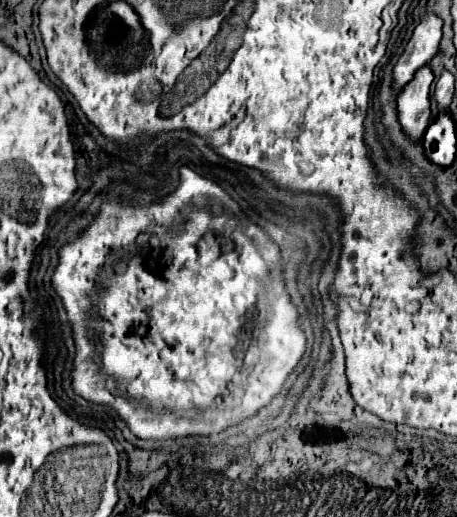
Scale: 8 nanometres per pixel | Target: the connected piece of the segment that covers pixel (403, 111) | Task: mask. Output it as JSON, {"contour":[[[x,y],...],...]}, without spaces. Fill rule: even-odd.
{"contour":[[[422,67],[418,75],[406,85],[406,91],[398,97],[398,123],[402,125],[404,135],[410,141],[420,141],[430,125],[430,83],[432,83],[430,67]]]}

